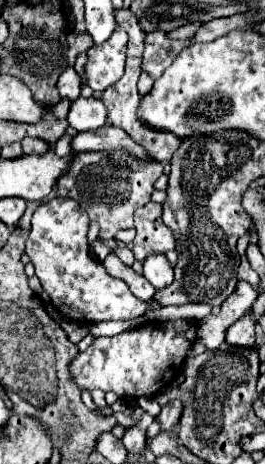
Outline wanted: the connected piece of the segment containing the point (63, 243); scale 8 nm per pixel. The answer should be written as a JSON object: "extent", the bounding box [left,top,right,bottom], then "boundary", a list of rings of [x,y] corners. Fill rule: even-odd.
{"extent":[27,198,151,324],"boundary":[[[53,198],[45,204],[41,204],[31,218],[31,232],[27,240],[27,256],[31,258],[35,266],[35,276],[41,280],[43,290],[49,294],[51,302],[57,306],[57,310],[67,316],[73,322],[79,324],[93,324],[101,320],[131,320],[143,316],[151,306],[149,302],[143,302],[133,296],[129,290],[127,282],[119,278],[111,278],[105,270],[103,264],[93,260],[89,254],[89,240],[87,240],[87,230],[89,230],[89,216],[87,212],[79,206],[79,202],[69,200],[69,198]]]}

